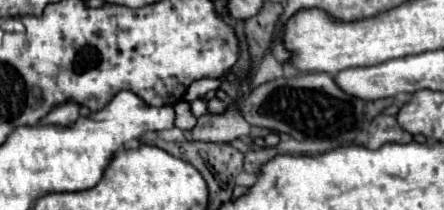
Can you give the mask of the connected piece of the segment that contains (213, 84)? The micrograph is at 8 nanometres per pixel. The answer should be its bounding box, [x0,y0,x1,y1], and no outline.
[184,79,220,101]

